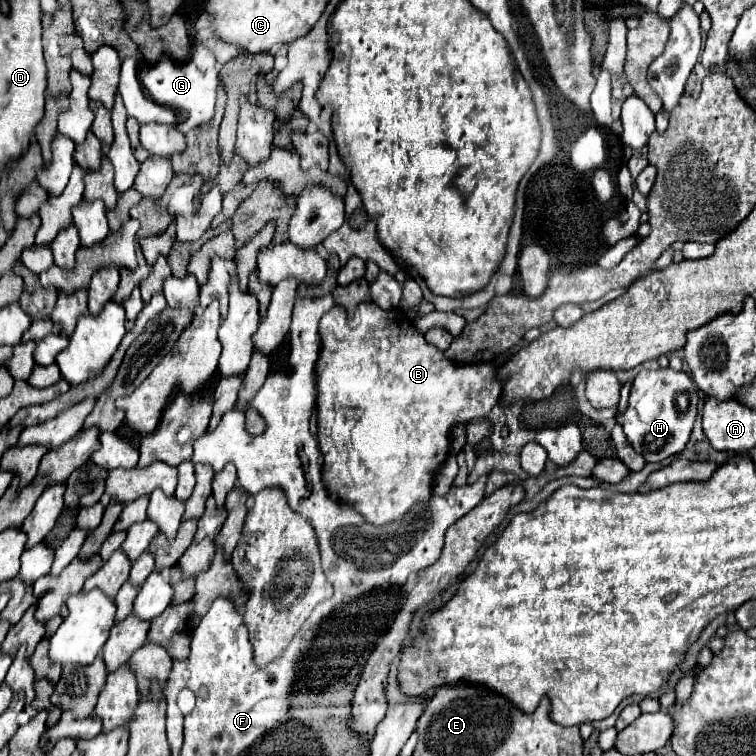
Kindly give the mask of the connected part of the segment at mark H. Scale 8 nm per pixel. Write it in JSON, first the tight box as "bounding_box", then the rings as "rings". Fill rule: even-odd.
{"bounding_box":[618,369,698,463],"rings":[[[658,369],[658,371],[640,371],[630,389],[628,409],[618,417],[618,423],[624,427],[624,433],[630,445],[640,453],[648,463],[660,463],[670,455],[678,455],[694,429],[698,407],[698,387],[686,371]],[[686,395],[688,407],[680,411],[678,399]]]}

